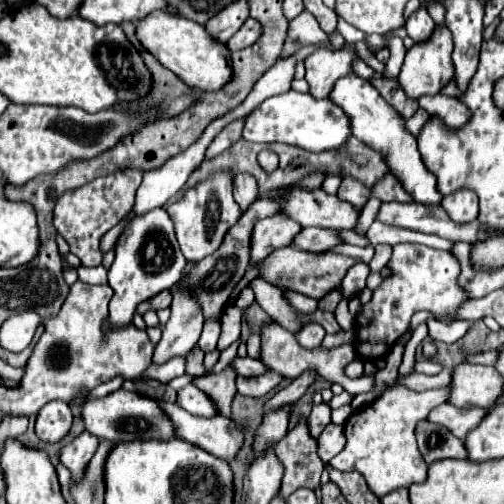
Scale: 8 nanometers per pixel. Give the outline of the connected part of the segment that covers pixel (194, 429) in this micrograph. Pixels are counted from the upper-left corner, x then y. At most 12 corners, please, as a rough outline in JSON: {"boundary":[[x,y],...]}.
{"boundary":[[175,403],[159,407],[175,435],[215,457],[231,459],[243,431],[227,417],[195,417]]}

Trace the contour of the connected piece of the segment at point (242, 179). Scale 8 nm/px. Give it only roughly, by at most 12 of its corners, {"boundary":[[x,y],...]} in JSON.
{"boundary":[[237,173],[233,197],[243,211],[259,197],[255,177]]}

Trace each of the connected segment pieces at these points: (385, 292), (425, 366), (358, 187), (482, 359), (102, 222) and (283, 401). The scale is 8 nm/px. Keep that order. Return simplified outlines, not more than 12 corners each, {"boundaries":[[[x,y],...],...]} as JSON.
{"boundaries":[[[399,243],[355,317],[355,353],[385,357],[411,315],[455,317],[451,251]],[[431,359],[417,361],[415,371],[437,375],[441,365]],[[343,177],[337,197],[363,207],[371,191],[353,177]],[[499,351],[469,355],[467,361],[495,365]],[[143,171],[65,191],[53,225],[85,267],[131,209]],[[303,371],[265,405],[271,409],[289,405],[305,395],[319,375]]]}

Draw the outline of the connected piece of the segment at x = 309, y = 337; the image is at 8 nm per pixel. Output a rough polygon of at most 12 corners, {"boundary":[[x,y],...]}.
{"boundary":[[307,323],[297,335],[305,349],[317,349],[325,337],[319,323]]}

